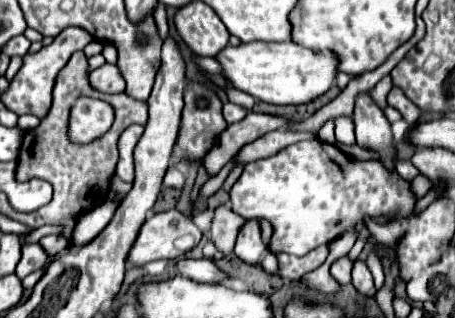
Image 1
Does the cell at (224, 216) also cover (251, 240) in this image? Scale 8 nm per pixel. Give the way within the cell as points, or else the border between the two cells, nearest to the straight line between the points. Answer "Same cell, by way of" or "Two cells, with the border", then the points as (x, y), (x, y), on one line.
Two cells, with the border (233, 252), (237, 236), (239, 235), (239, 232), (241, 232), (241, 228), (243, 228), (243, 226), (245, 226), (245, 224), (248, 221)

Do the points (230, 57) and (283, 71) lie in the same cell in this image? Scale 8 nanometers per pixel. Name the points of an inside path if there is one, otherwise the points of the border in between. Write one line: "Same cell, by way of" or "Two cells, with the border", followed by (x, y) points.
Same cell, by way of (257, 70)

